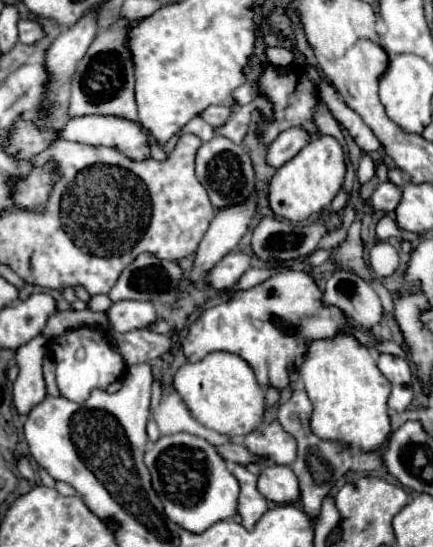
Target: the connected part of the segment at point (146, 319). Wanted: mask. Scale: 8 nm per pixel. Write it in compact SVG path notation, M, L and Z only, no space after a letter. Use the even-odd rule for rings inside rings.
M119 301L113 303L111 309L107 311L109 317L109 327L127 333L133 329L147 329L155 323L157 313L151 303L131 303L131 301Z

